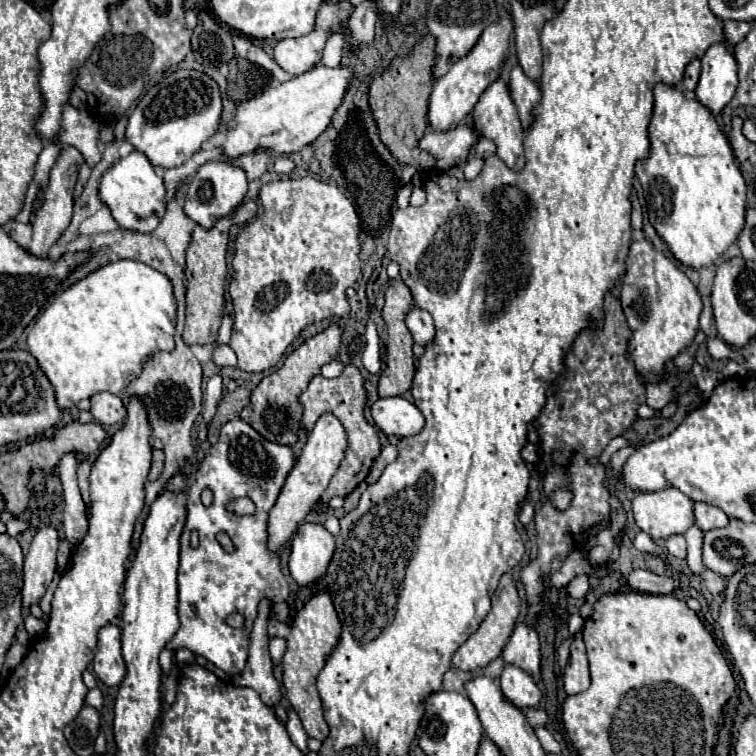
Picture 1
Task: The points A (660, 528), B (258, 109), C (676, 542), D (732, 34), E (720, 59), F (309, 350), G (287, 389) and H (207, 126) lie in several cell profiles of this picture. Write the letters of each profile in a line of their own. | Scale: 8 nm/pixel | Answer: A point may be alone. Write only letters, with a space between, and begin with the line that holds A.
A
B
C
D
E
F G
H

